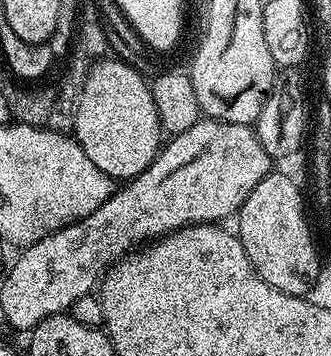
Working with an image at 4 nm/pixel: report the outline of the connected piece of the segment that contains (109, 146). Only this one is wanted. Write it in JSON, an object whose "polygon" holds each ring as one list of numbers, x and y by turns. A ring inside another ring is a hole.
{"polygon":[[112,56,96,61,87,73,83,89,78,93,73,113,75,141,85,148,85,156,116,180,130,180,136,178,149,164,153,164,161,149,161,127,157,116,157,104,153,104,153,96,148,79,143,79,127,62,118,62]]}

